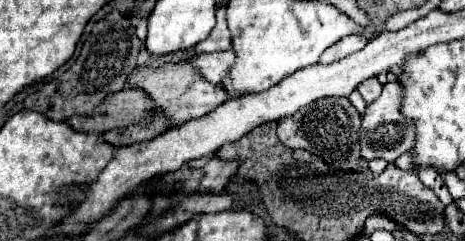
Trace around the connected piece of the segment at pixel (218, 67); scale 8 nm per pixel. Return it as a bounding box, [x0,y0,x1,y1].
[186,50,234,84]

